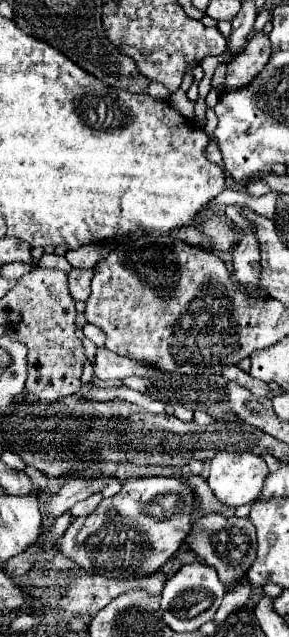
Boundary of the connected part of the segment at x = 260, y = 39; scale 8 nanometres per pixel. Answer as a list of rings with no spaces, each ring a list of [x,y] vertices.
[[[257,32],[245,46],[245,50],[233,58],[227,66],[227,78],[225,78],[225,88],[241,88],[247,86],[259,72],[261,66],[267,64],[271,56],[271,42],[265,32]]]

